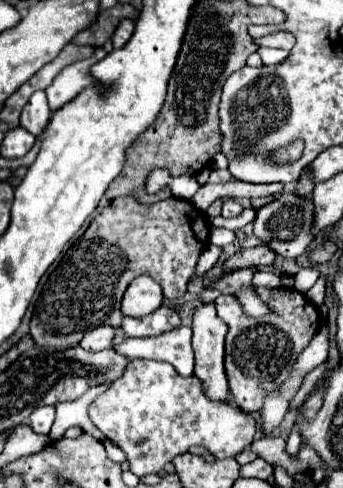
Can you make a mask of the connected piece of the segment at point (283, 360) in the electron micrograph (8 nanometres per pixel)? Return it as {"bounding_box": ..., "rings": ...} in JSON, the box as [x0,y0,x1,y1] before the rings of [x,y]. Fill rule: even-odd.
{"bounding_box":[215,287,321,413],"rings":[[[255,287],[255,293],[271,309],[269,315],[249,317],[235,295],[219,295],[215,299],[217,315],[229,327],[225,339],[225,371],[229,377],[229,391],[235,405],[239,405],[239,409],[245,413],[261,411],[265,397],[277,391],[291,377],[297,357],[309,345],[311,337],[321,325],[317,307],[295,289]]]}

